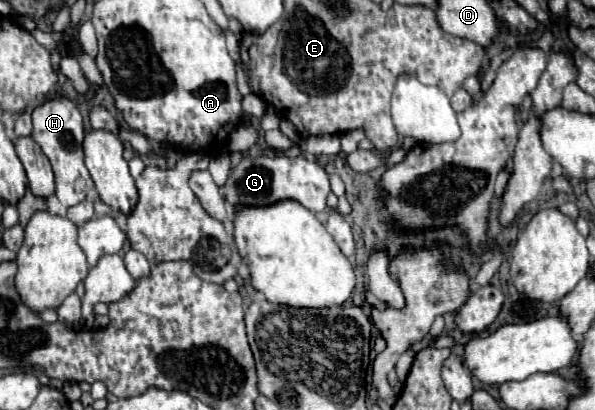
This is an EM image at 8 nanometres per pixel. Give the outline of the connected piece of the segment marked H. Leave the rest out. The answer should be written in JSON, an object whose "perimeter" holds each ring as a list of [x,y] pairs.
{"perimeter":[[[51,99],[33,111],[33,139],[39,143],[43,153],[49,157],[55,173],[55,195],[65,207],[81,203],[93,189],[93,181],[83,163],[83,117],[75,103],[69,99]]]}

